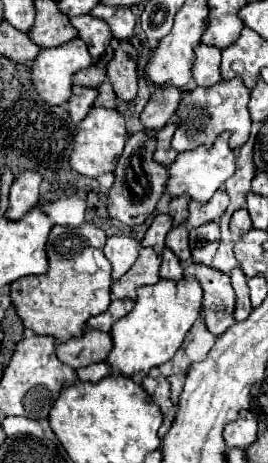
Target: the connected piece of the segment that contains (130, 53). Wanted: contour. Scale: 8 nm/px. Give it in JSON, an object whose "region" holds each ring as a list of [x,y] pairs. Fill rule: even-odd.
{"region":[[[129,41],[117,45],[115,57],[107,65],[107,79],[117,99],[131,103],[137,97],[137,51]]]}

